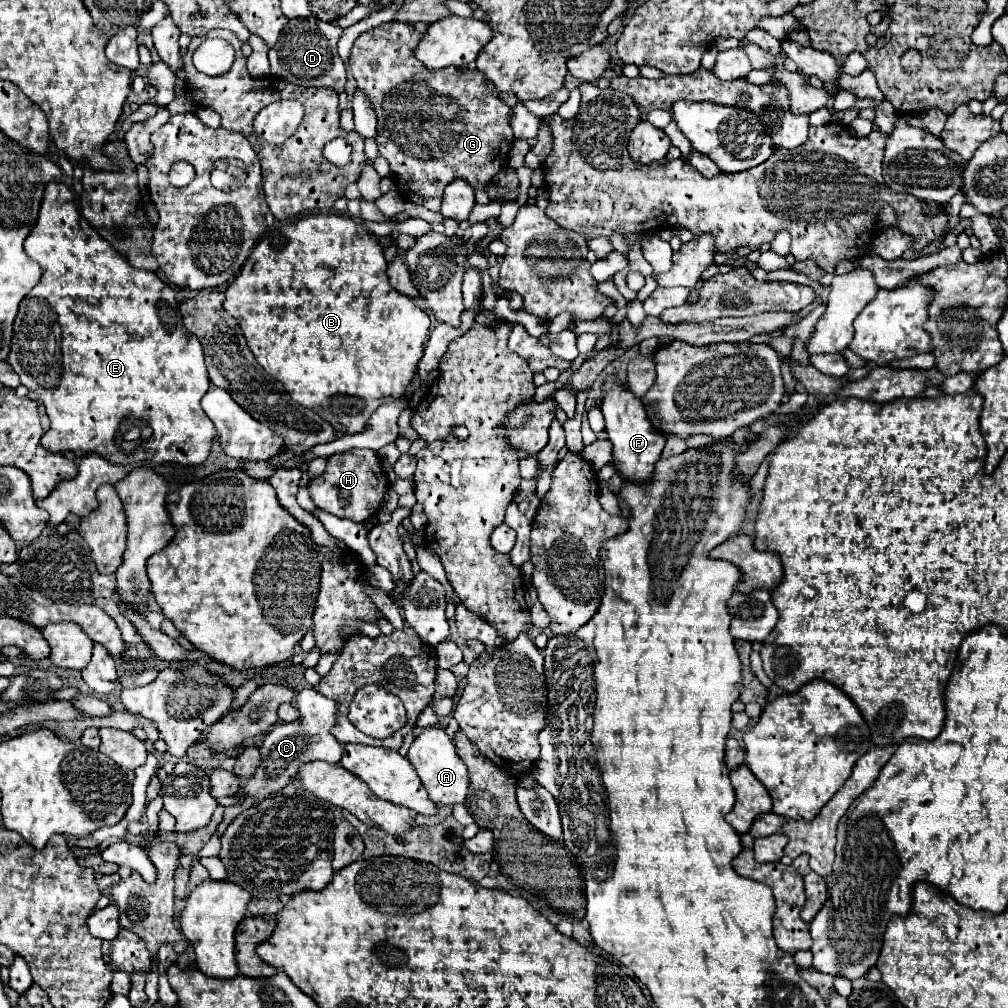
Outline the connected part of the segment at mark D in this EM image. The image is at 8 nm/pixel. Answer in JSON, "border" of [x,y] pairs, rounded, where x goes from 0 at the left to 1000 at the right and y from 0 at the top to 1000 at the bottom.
{"border":[[[287,20],[281,28],[275,48],[267,50],[269,73],[299,85],[326,85],[332,91],[342,87],[342,63],[334,54],[334,40],[340,30],[320,20]]]}

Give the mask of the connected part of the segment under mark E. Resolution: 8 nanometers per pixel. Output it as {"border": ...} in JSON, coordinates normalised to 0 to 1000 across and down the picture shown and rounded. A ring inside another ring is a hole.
{"border":[[[51,185],[47,187],[43,202],[41,202],[39,218],[37,218],[35,226],[31,228],[29,236],[25,238],[25,250],[29,252],[29,256],[39,260],[39,264],[43,266],[43,276],[31,288],[29,298],[23,298],[19,304],[19,312],[15,317],[13,341],[11,341],[11,349],[7,355],[13,369],[19,371],[21,383],[35,387],[41,393],[41,401],[45,403],[47,413],[51,417],[49,429],[45,429],[41,433],[41,442],[53,450],[55,448],[82,448],[82,450],[90,448],[96,452],[104,452],[104,456],[108,456],[112,460],[120,460],[120,462],[140,462],[142,458],[152,458],[152,460],[174,458],[174,460],[182,460],[182,462],[197,462],[205,456],[205,452],[209,448],[209,438],[213,435],[211,419],[203,413],[203,409],[199,405],[199,395],[207,387],[207,375],[205,375],[205,367],[203,367],[203,359],[201,359],[201,343],[195,337],[195,333],[188,331],[182,325],[182,321],[180,321],[182,315],[178,312],[174,288],[168,282],[160,280],[156,272],[130,266],[102,236],[96,234],[96,230],[90,226],[90,222],[74,206],[72,196],[66,192],[70,192],[70,190],[64,185],[59,185],[55,190],[51,188]],[[53,333],[59,333],[59,343],[53,343]],[[138,446],[152,448],[154,452],[138,452]]]}

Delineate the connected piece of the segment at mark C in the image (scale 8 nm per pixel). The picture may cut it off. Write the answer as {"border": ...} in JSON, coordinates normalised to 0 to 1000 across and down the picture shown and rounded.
{"border":[[[311,683],[299,685],[295,690],[297,720],[277,718],[269,728],[263,730],[263,734],[257,740],[257,746],[261,752],[259,762],[263,762],[263,772],[259,772],[259,768],[255,768],[255,764],[253,764],[253,768],[241,776],[241,786],[233,788],[233,792],[237,792],[239,796],[243,792],[251,792],[253,796],[259,796],[263,792],[273,790],[277,784],[281,784],[289,776],[289,772],[295,770],[297,760],[301,760],[305,756],[320,754],[324,758],[334,758],[338,754],[340,738],[334,738],[334,734],[330,734],[330,728],[328,728],[328,722],[332,716],[332,702],[334,702],[334,698],[330,698],[330,694],[318,690]]]}

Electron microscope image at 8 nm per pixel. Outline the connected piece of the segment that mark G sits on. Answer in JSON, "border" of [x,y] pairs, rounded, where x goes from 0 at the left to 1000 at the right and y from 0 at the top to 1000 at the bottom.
{"border":[[[400,22],[378,24],[356,34],[348,48],[346,63],[350,77],[358,83],[358,87],[362,87],[366,101],[374,111],[376,127],[372,139],[376,155],[386,161],[388,171],[394,177],[392,181],[396,183],[396,192],[426,208],[436,208],[439,187],[451,177],[459,177],[471,187],[481,187],[503,163],[503,153],[511,135],[505,127],[507,107],[499,103],[491,91],[483,89],[483,77],[477,75],[477,71],[457,71],[453,67],[428,71],[410,56],[410,48],[416,44],[418,36],[418,32]]]}

